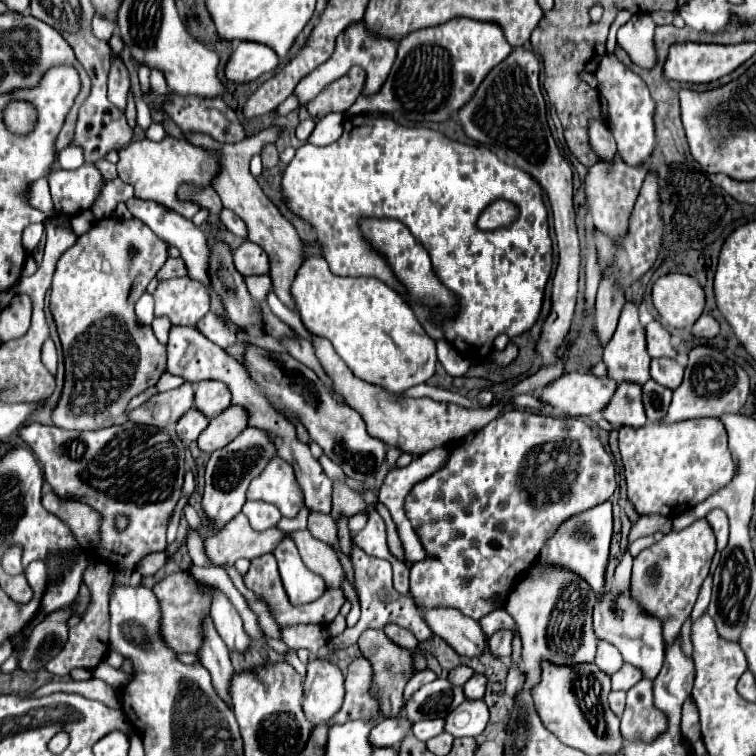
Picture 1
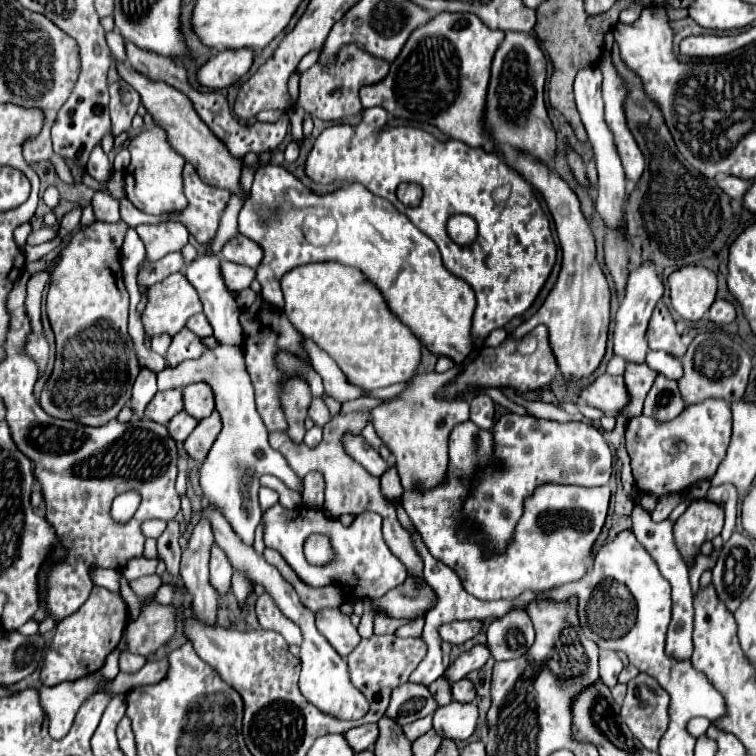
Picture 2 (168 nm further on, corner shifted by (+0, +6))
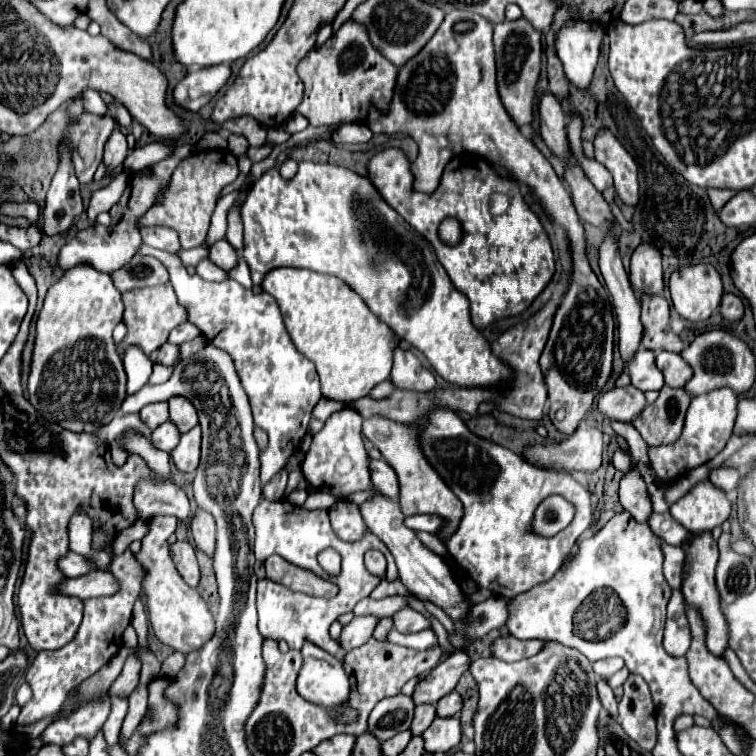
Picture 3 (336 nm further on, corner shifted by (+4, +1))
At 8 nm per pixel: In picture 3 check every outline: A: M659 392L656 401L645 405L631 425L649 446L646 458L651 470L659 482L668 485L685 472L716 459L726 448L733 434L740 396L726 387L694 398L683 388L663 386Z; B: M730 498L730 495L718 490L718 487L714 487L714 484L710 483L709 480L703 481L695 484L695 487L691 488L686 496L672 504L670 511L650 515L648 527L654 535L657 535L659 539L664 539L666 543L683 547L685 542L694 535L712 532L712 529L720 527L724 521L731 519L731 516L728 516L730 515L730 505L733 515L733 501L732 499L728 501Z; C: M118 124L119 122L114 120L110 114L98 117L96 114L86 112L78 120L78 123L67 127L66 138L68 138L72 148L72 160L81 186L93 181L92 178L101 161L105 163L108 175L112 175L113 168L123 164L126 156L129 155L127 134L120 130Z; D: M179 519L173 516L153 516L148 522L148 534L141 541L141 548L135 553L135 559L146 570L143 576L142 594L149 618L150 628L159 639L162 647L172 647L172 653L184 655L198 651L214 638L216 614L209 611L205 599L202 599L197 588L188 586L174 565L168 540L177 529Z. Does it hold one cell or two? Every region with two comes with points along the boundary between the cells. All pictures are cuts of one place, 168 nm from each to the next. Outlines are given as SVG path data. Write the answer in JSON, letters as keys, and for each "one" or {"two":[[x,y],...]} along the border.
{"A":{"two":[[691,398],[684,415],[681,433],[672,442],[649,446]]},"B":{"two":[[669,511],[680,523],[693,535]]},"C":{"two":[[115,120],[114,128],[103,147],[103,160]]},"D":"one"}

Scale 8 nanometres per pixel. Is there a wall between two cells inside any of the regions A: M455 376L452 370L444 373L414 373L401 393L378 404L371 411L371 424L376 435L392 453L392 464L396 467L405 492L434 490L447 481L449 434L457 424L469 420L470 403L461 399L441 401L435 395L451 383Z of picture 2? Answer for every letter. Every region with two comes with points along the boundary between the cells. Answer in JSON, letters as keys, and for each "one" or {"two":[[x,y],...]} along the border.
{"A":"one"}

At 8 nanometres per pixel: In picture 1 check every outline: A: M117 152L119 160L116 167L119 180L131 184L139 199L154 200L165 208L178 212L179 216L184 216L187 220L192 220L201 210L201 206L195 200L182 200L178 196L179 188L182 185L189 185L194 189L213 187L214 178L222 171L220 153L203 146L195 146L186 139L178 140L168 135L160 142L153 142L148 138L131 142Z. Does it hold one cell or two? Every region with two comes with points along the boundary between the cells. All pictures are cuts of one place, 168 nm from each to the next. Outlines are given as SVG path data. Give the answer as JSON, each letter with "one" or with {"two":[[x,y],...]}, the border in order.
{"A":"one"}

